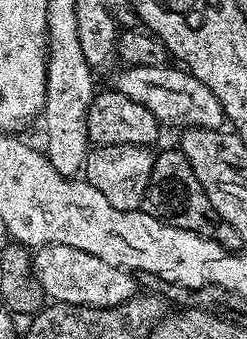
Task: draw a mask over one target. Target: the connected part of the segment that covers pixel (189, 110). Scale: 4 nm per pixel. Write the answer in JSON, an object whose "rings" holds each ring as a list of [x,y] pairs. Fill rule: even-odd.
{"rings":[[[122,66],[116,75],[116,91],[123,93],[123,97],[131,97],[131,101],[139,101],[139,105],[145,106],[146,109],[151,109],[151,113],[155,113],[157,122],[162,125],[178,123],[178,128],[181,129],[202,127],[216,131],[220,131],[226,126],[225,110],[219,97],[215,97],[215,93],[211,93],[211,89],[207,89],[207,85],[203,85],[203,81],[199,81],[199,77],[195,77],[180,66]]]}

